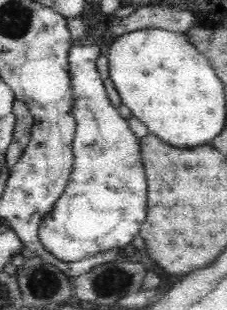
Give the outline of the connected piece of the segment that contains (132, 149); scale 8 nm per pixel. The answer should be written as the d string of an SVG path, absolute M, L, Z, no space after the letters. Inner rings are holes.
M88 26L85 41L77 41L69 49L69 75L73 92L72 114L76 121L73 140L74 163L67 188L55 201L53 211L39 225L39 239L45 249L61 261L87 260L93 255L125 249L141 231L141 223L147 217L147 178L143 171L140 139L137 138L128 120L111 104L111 98L103 86L103 79L97 70L97 58L103 53L103 46L92 35L93 26Z

